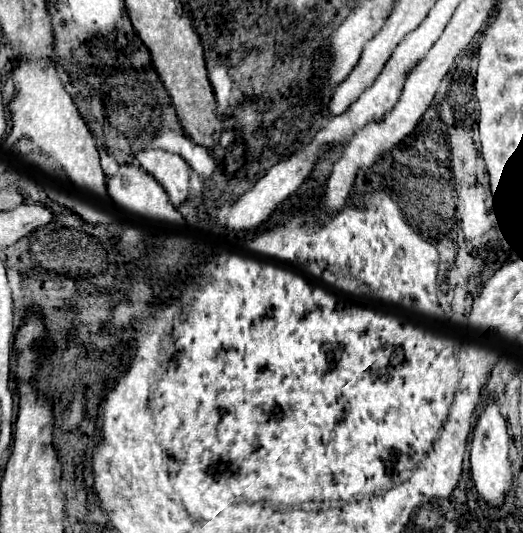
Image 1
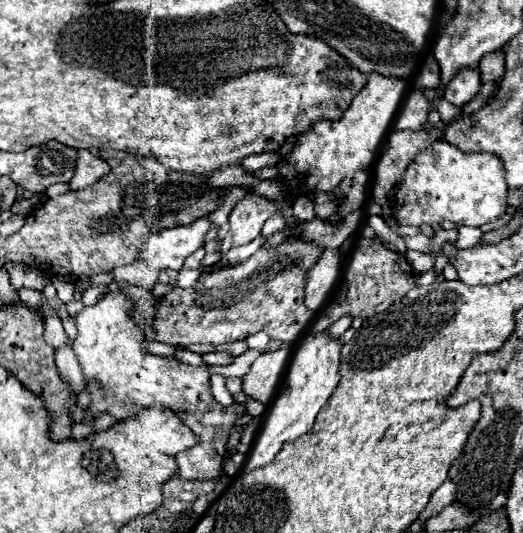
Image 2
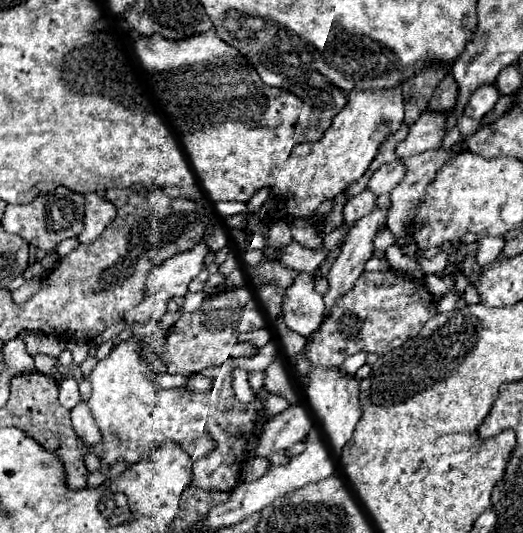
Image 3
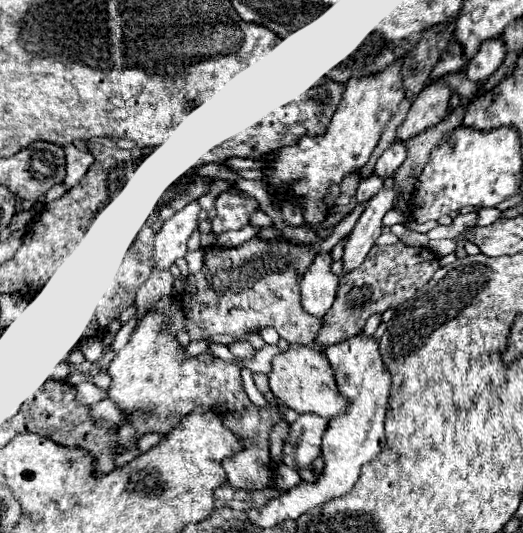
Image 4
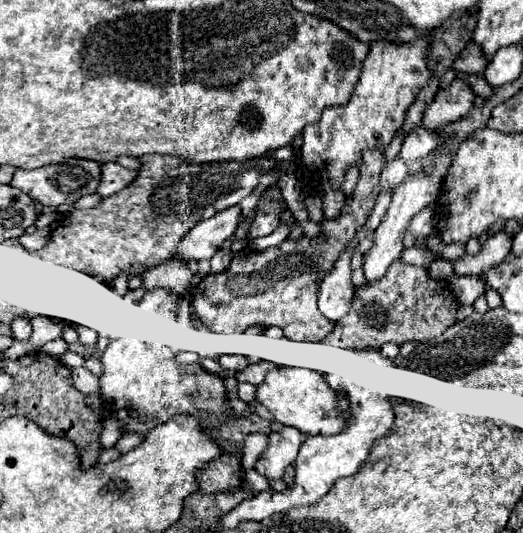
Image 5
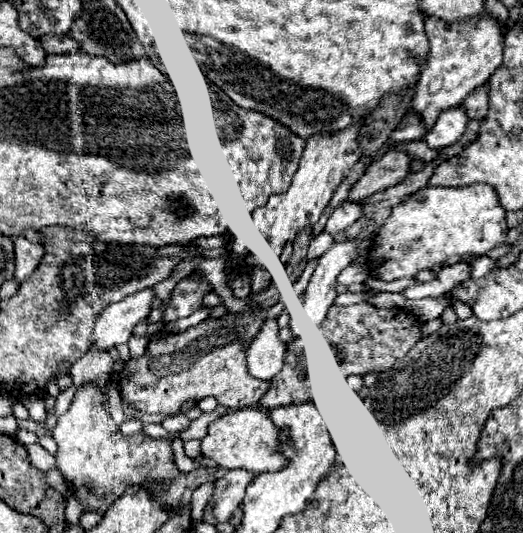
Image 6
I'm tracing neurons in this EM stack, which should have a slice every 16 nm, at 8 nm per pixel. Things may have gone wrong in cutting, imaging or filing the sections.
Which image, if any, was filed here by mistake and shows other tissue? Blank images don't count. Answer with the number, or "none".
1

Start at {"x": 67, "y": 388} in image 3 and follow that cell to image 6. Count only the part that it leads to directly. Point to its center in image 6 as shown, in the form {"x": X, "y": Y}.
{"x": 39, "y": 457}

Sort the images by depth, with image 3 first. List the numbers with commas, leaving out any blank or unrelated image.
3, 2, 4, 6, 5

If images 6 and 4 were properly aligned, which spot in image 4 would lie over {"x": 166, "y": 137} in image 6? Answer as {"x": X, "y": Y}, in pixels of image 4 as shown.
{"x": 194, "y": 42}

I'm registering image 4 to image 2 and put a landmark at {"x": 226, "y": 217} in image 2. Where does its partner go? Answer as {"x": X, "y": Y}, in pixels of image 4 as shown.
{"x": 211, "y": 202}

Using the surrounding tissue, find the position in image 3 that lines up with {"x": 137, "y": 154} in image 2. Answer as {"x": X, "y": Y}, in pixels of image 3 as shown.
{"x": 142, "y": 189}

